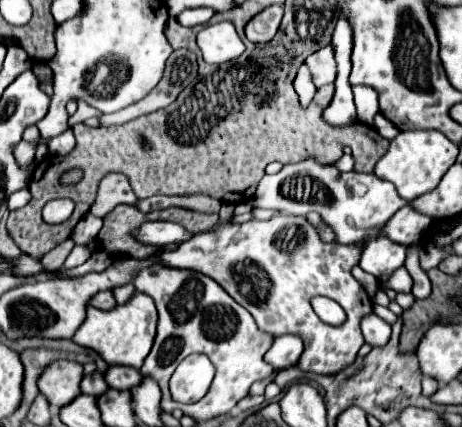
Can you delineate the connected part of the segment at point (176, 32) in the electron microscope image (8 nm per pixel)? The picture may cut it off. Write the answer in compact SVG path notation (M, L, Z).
M174 17L168 21L168 27L166 27L166 35L168 35L168 41L174 49L180 49L180 47L188 47L192 49L192 37L200 31L202 27L196 25L196 27L182 27Z

